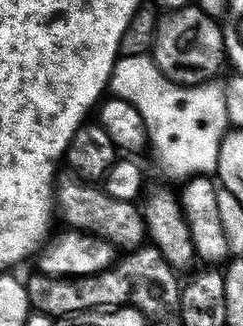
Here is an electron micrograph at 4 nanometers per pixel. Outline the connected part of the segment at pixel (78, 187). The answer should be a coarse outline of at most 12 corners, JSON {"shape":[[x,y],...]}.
{"shape":[[72,180],[59,190],[66,227],[121,252],[147,242],[142,211]]}

